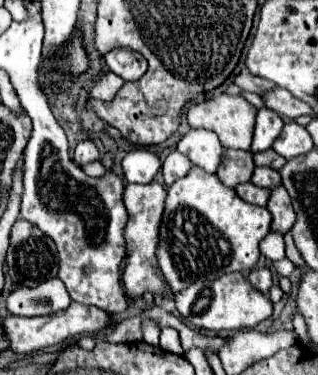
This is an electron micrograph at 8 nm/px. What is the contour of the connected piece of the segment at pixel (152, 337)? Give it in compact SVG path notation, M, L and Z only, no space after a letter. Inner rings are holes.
M144 322L144 340L148 344L158 346L158 338L160 338L160 328L154 322Z

